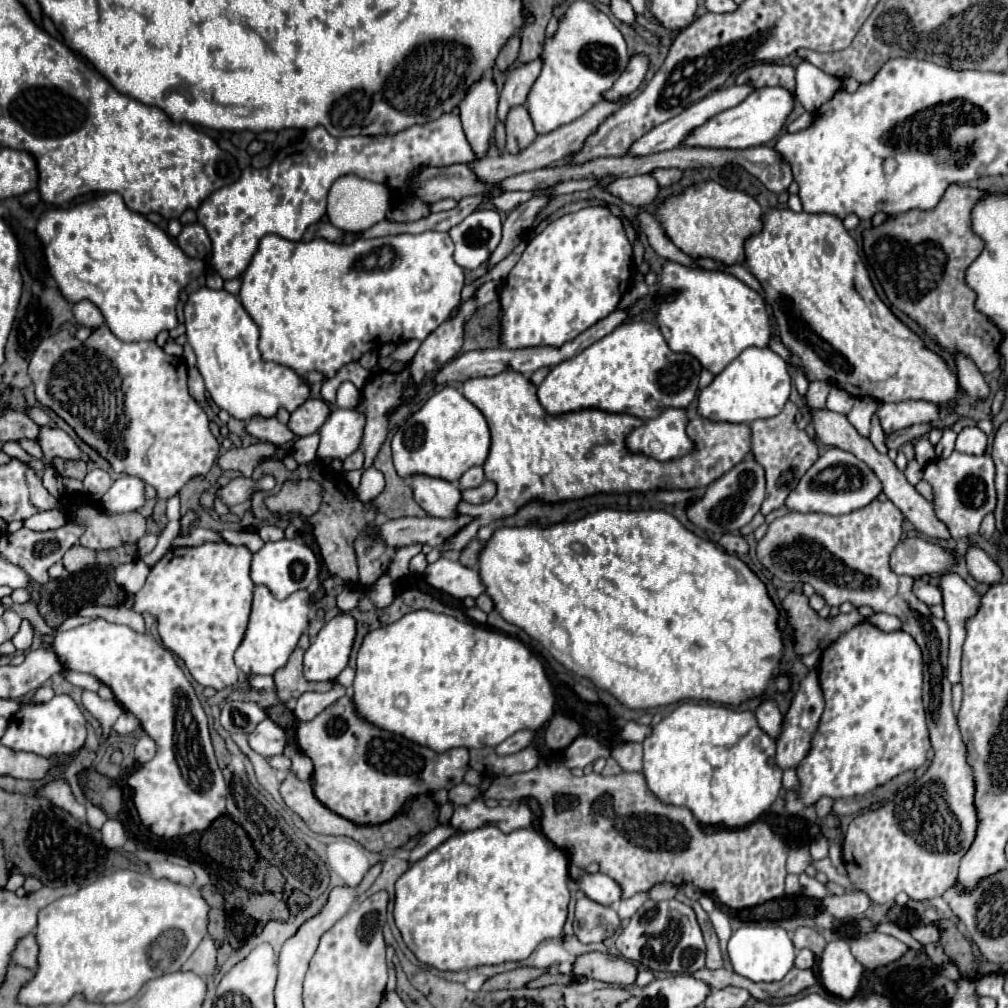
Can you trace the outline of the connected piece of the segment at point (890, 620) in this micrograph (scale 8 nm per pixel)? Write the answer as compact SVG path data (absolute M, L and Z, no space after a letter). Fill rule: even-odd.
M879 612L879 614L873 614L871 618L867 618L871 624L875 624L875 626L879 626L881 630L885 630L885 632L893 632L893 630L899 630L901 628L901 620L897 618L897 616L887 616L887 614L883 614L883 612Z

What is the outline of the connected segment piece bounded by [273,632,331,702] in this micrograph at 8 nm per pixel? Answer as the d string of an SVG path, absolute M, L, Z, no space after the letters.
M307 632L301 636L295 652L291 654L285 668L275 672L275 688L279 694L279 700L287 702L293 698L299 698L305 692L327 692L331 690L331 682L309 682L303 676L303 654L309 648L309 636Z

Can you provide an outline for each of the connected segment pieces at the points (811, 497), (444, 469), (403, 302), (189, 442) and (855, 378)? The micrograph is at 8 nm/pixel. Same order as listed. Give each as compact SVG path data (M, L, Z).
M829 448L823 456L819 456L813 468L805 472L797 488L787 496L785 506L789 512L821 512L837 516L867 506L877 498L879 492L881 484L875 478L875 474L867 468L867 464L863 464L849 452L843 452L839 448Z
M453 386L435 392L393 436L393 462L401 478L427 474L459 480L469 468L481 466L489 454L489 428L485 416Z
M423 232L423 234L395 234L395 236L381 236L381 238L359 238L351 244L339 244L339 242L327 242L327 240L313 240L313 242L289 242L279 236L265 236L259 244L257 254L253 256L251 264L243 272L243 286L241 286L241 302L245 310L251 314L251 318L257 322L261 338L261 354L263 360L273 360L277 364L283 364L291 368L297 374L305 374L311 370L317 370L325 376L325 380L333 378L345 364L357 362L365 352L377 350L381 344L401 344L407 340L423 340L427 334L431 334L439 324L447 320L451 310L457 306L461 298L463 288L463 268L455 264L453 260L453 240L447 232Z
M101 326L97 328L85 342L77 340L75 336L71 336L67 330L59 330L55 336L47 338L47 340L41 340L39 348L35 348L33 356L31 356L31 364L29 364L29 376L35 384L35 396L37 400L43 404L43 406L49 406L59 418L63 418L73 430L75 434L85 442L89 444L93 450L97 450L109 464L111 468L117 472L117 474L133 474L133 476L139 476L141 480L145 480L147 484L151 484L155 490L157 490L157 496L159 498L171 498L175 496L193 476L201 476L201 474L207 474L213 466L213 462L216 462L217 456L219 456L219 442L215 440L215 436L209 429L209 418L207 414L203 412L203 408L189 396L187 392L187 366L183 362L183 358L177 358L177 356L169 356L165 354L153 340L151 342L123 342L119 340L107 326Z
M771 208L767 212L763 212L761 216L763 220L763 226L761 226L761 232L759 234L753 234L745 240L745 266L749 268L749 272L759 280L759 284L763 286L763 298L765 302L771 306L773 310L773 318L777 320L779 324L779 334L781 334L781 340L785 342L785 346L791 350L791 354L795 354L799 360L801 360L801 366L805 370L805 376L809 382L815 382L815 380L825 380L837 388L843 388L847 390L851 396L855 398L863 398L863 396L873 396L877 398L879 402L903 402L907 398L915 398L915 400L927 400L927 402L935 402L935 404L941 404L941 402L955 402L959 398L959 384L957 384L957 376L947 368L947 364L931 350L927 350L923 346L923 342L903 324L899 322L893 312L879 300L879 296L875 294L873 286L871 286L871 280L869 280L869 274L857 254L857 244L855 240L847 234L845 226L843 226L843 220L841 218L835 218L831 214L807 214L807 212L793 212L791 208Z

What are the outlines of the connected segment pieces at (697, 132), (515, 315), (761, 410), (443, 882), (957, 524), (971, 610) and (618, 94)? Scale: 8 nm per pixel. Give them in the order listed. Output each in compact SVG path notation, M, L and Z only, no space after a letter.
M781 86L757 88L735 108L729 108L713 116L711 120L707 120L703 126L695 128L685 138L685 144L703 146L703 148L751 148L751 146L767 144L777 138L789 114L793 112L793 106L795 106L795 96L787 88L781 88Z
M595 206L583 208L573 214L565 214L551 222L539 236L535 236L525 248L521 260L509 272L503 292L503 334L501 340L507 348L527 348L527 346L559 346L567 340L579 336L599 320L607 318L619 304L623 292L631 284L633 262L631 262L631 242L625 236L623 224L611 210Z
M745 348L715 380L699 392L699 414L715 422L751 424L761 418L777 416L791 393L787 362L771 348Z
M495 826L459 832L415 862L395 884L395 922L419 962L437 970L471 970L481 964L525 960L549 938L561 934L569 906L569 858L539 830L503 834Z
M953 452L949 458L935 458L923 468L923 480L931 486L933 508L937 518L947 526L953 540L973 536L979 530L985 514L995 510L995 464L989 454L969 456Z
M947 572L943 576L933 576L929 583L941 586L941 590L943 590L945 620L951 630L947 678L951 684L955 684L961 680L959 660L961 660L961 646L965 640L965 622L977 612L981 598L975 592L969 592L969 584L965 580L961 580L961 576L957 576L955 572Z
M643 54L631 58L629 66L625 68L625 72L615 82L615 88L611 88L611 92L603 92L603 100L615 102L615 100L629 98L629 94L633 94L637 90L637 86L641 84L641 80L645 78L647 66L649 66L649 62L647 62L647 58Z

